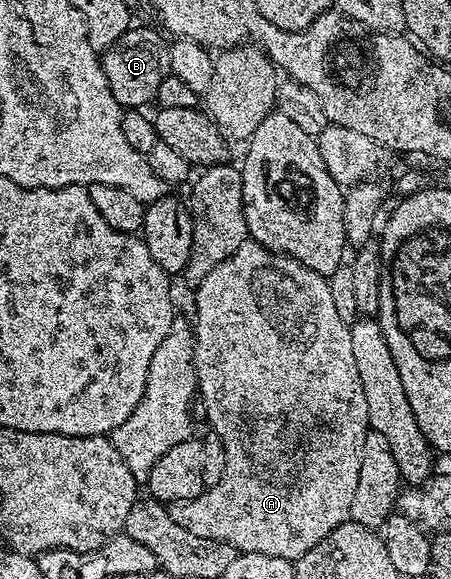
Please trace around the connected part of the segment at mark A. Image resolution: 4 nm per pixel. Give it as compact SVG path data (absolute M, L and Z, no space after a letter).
M248 241L228 261L220 261L202 283L197 284L194 295L194 373L196 391L200 401L206 406L210 416L213 434L220 437L224 445L224 473L216 485L206 487L201 495L188 501L169 504L172 521L180 529L188 529L196 537L208 537L212 541L224 541L238 552L268 553L268 557L284 557L296 561L308 553L332 529L347 522L352 509L352 496L356 494L356 477L360 477L360 453L364 449L364 437L370 430L368 421L368 401L364 401L364 385L360 385L360 372L356 370L356 360L352 354L351 324L340 321L336 314L336 304L332 301L330 280L325 275L308 269L300 261L287 255L278 255L259 243Z

